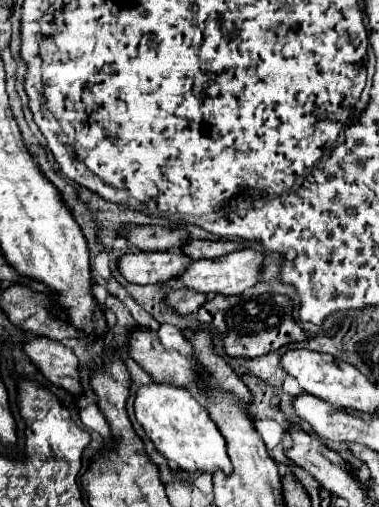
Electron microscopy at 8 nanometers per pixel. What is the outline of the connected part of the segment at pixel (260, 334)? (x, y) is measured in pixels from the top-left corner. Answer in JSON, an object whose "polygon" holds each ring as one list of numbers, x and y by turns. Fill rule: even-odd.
{"polygon":[[216,295,214,299,206,301,202,309,198,311,198,321,208,327,218,327,222,331,222,343,224,351,230,357,242,357,242,359,252,359,266,355,270,351,276,351,288,343,302,343,308,341,310,335,294,321,294,303,286,295],[232,321,232,327,228,325]]}

